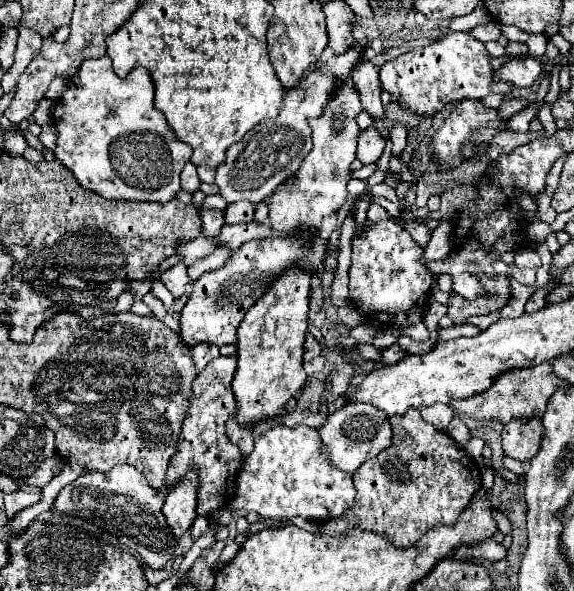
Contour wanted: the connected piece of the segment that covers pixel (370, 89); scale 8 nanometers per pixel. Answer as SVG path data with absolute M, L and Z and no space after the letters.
M362 59L362 63L358 63L358 67L354 67L352 81L360 95L360 103L362 103L364 111L372 119L384 119L384 107L380 101L378 69L372 63L368 63L366 59Z

